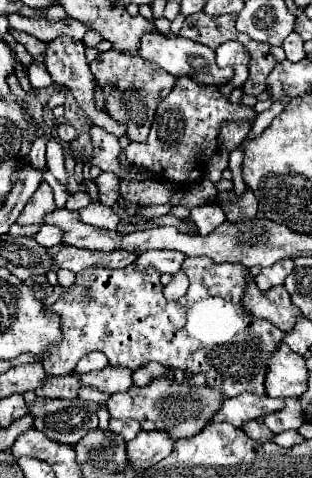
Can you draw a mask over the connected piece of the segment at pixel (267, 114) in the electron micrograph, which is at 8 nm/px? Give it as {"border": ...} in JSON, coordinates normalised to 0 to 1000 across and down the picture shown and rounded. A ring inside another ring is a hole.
{"border":[[[881,209],[875,213],[875,222],[862,226],[862,230],[849,230],[849,234],[837,234],[837,238],[824,238],[824,247],[817,247],[817,255],[811,255],[811,272],[798,276],[798,285],[792,289],[811,289],[811,285],[830,285],[830,276],[843,276],[862,259],[869,259],[869,251],[901,234],[913,226],[913,218],[907,213],[894,213],[894,209]]]}

